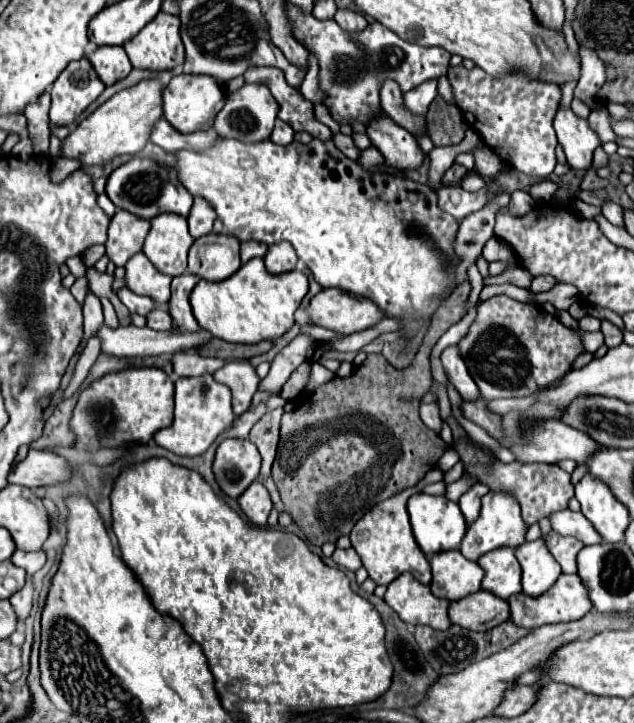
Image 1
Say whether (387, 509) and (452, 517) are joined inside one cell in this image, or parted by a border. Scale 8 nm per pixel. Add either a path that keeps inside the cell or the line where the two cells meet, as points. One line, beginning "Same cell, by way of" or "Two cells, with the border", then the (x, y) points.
Two cells, with the border (422, 492), (410, 496), (410, 499), (407, 501), (407, 511), (417, 545), (429, 557)

